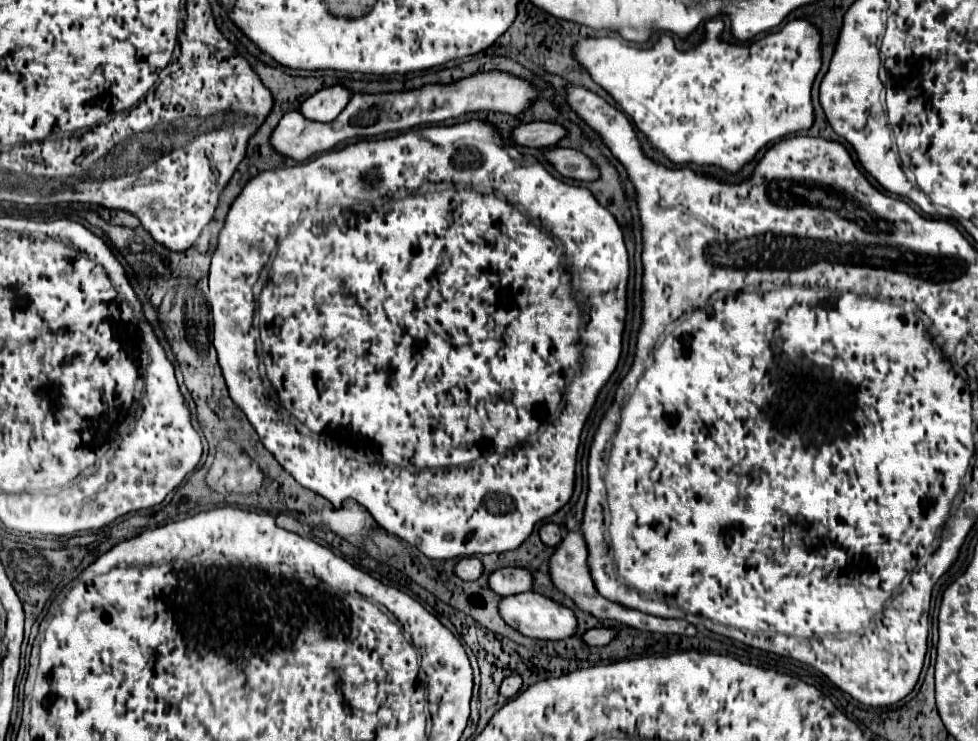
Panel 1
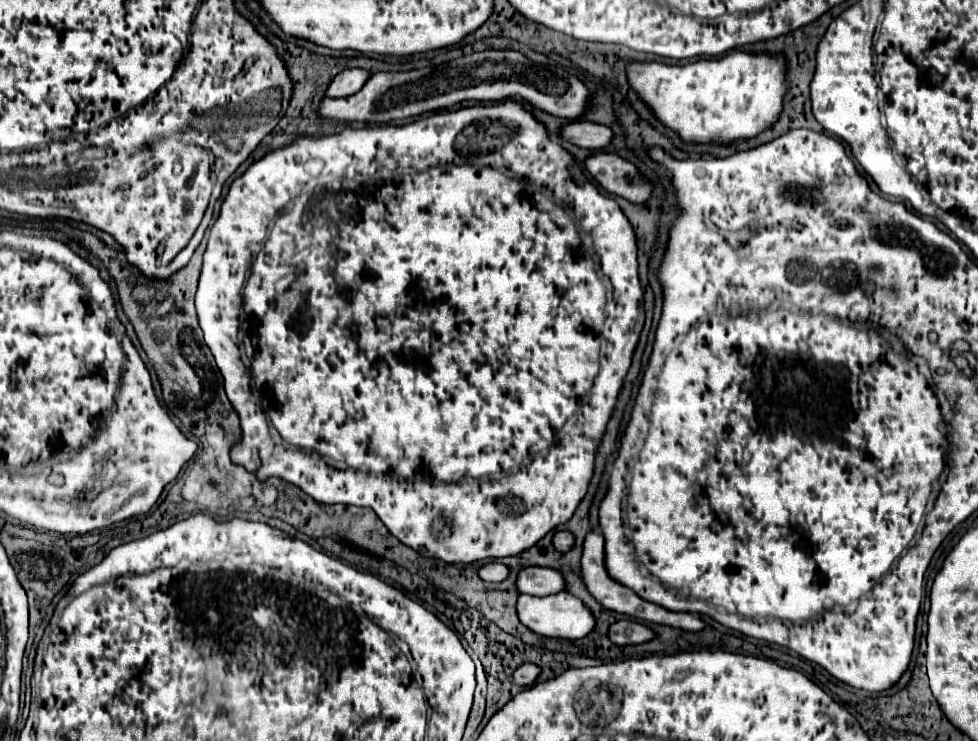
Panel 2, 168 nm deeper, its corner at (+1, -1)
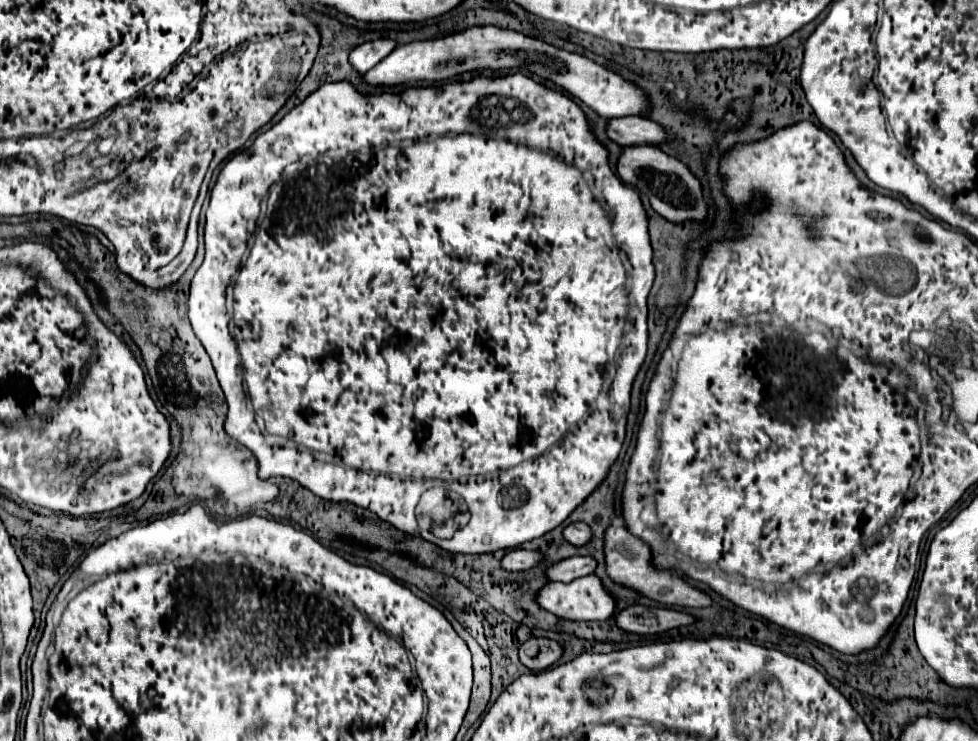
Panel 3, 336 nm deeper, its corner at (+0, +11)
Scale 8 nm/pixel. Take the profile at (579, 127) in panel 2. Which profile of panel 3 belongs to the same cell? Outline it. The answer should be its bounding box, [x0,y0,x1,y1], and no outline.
[606,117,668,147]

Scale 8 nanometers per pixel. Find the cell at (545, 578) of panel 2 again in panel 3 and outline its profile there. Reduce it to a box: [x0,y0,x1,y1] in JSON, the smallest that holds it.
[546,557,596,583]

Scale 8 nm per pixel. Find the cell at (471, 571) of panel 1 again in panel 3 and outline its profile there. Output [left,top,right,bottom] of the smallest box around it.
[500,549,542,571]

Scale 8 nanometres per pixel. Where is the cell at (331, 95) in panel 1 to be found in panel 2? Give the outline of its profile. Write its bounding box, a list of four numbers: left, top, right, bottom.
[327,69,371,97]

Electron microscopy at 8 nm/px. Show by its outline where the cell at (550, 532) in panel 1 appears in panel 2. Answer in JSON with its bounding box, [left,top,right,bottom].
[553,531,575,553]

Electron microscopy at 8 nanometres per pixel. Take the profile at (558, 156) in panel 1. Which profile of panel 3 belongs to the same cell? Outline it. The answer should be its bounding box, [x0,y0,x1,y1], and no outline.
[616,145,706,223]

